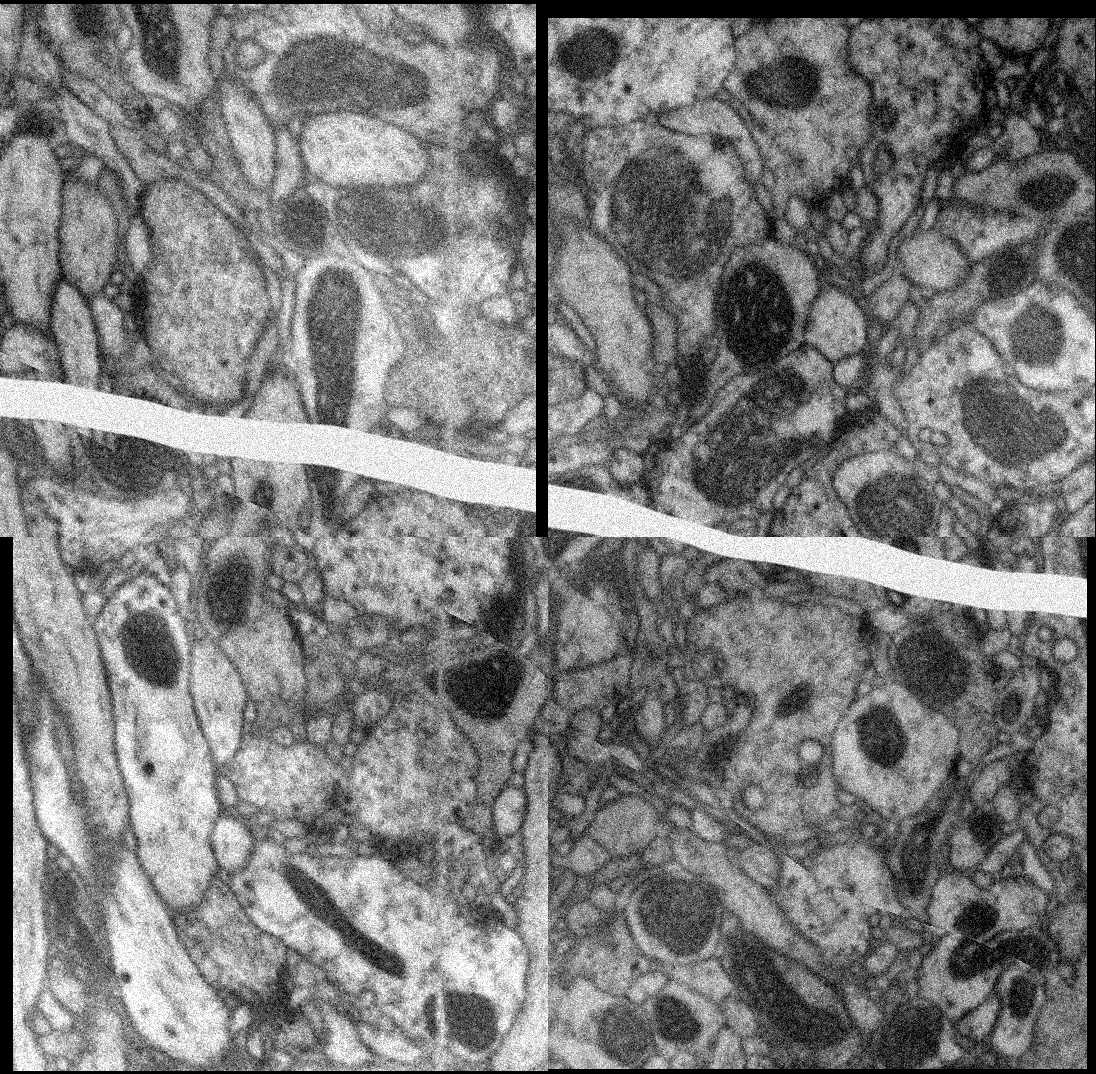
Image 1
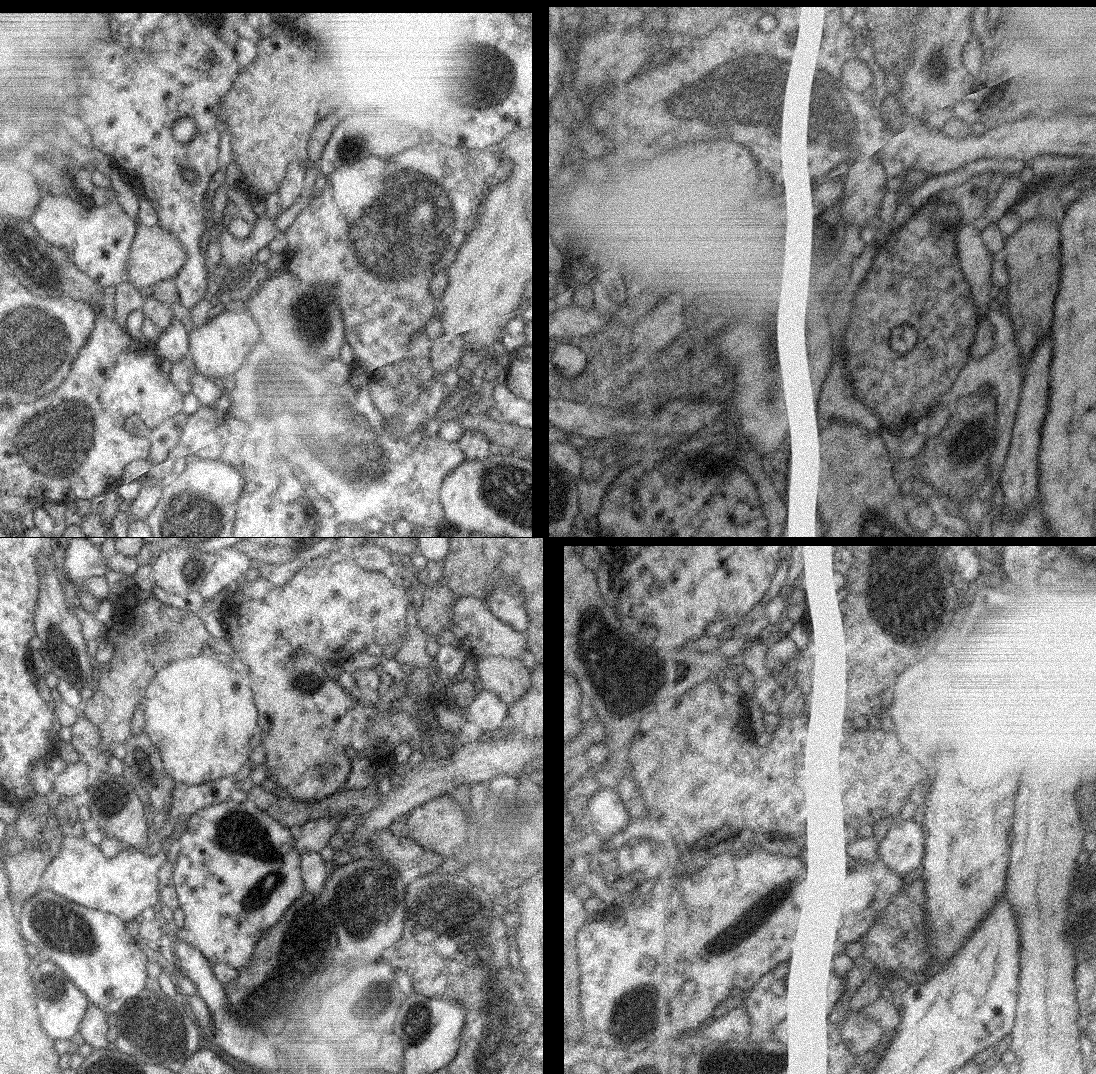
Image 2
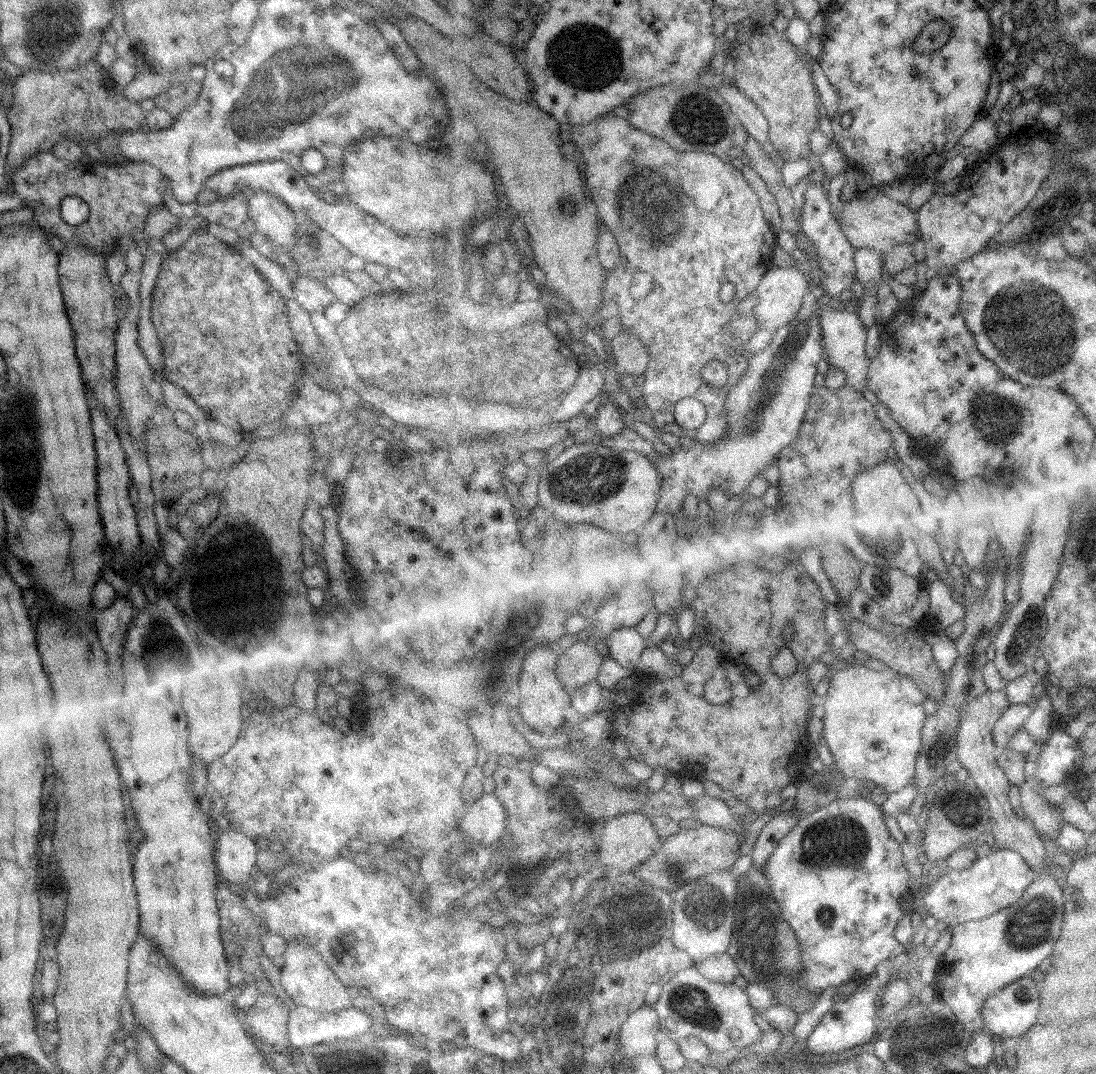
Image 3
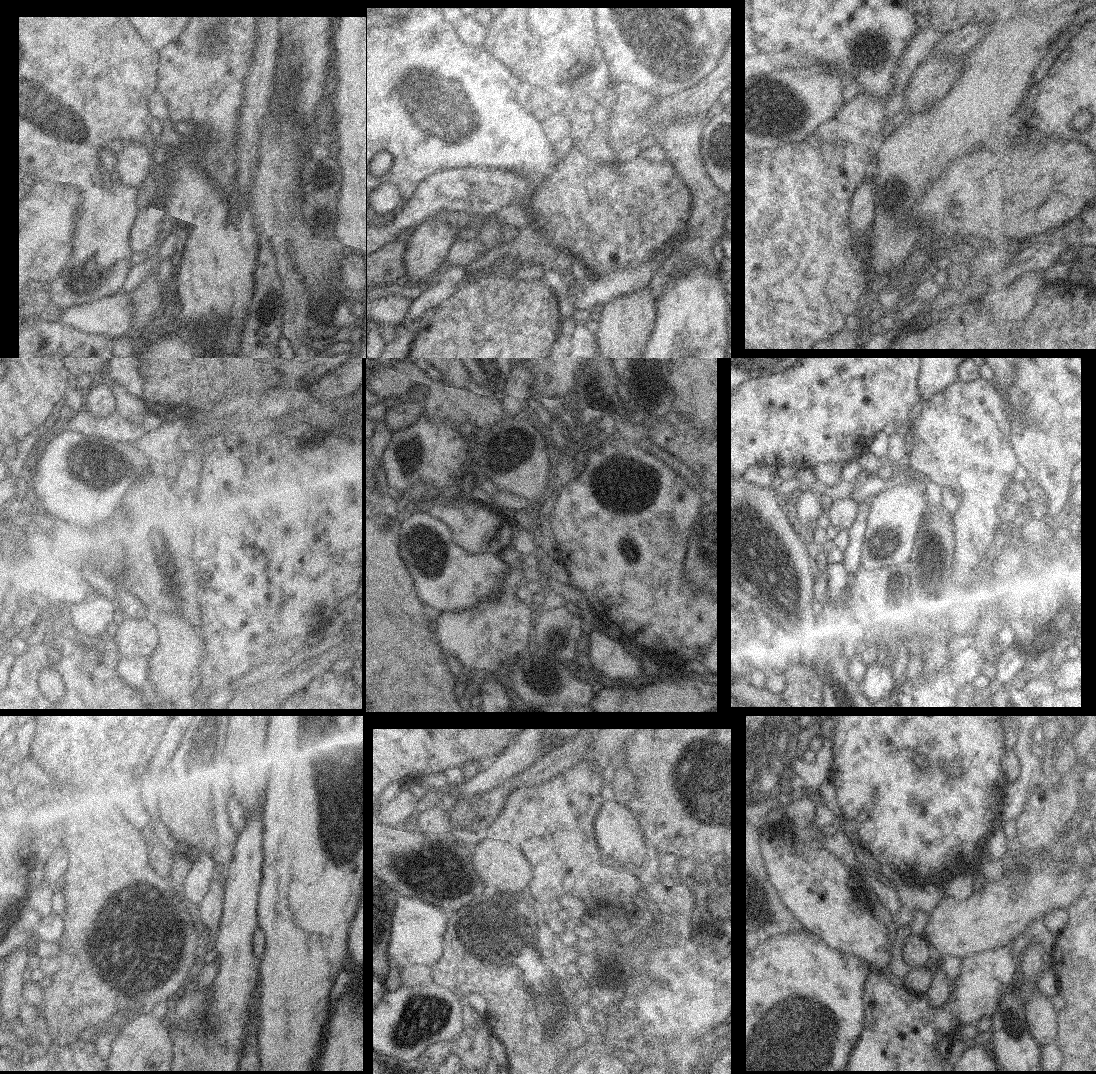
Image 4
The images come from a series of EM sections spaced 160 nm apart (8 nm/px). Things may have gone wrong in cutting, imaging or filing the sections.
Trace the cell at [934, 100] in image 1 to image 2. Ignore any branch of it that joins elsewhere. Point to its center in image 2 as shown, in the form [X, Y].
[162, 63]

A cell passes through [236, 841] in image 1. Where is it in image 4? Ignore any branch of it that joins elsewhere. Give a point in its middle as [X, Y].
[133, 165]

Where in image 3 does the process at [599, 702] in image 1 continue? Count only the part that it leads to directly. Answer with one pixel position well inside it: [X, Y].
[627, 610]

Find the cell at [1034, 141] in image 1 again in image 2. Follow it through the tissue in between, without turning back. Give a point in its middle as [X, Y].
[97, 239]

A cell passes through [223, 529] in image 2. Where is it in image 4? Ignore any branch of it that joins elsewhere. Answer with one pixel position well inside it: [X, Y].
[894, 515]

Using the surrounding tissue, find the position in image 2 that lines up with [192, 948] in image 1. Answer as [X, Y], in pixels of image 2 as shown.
[951, 940]

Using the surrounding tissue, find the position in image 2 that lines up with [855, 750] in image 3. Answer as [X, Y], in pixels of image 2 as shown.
[223, 742]

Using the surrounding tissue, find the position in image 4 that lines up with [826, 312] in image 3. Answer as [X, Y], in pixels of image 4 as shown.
[997, 1025]

